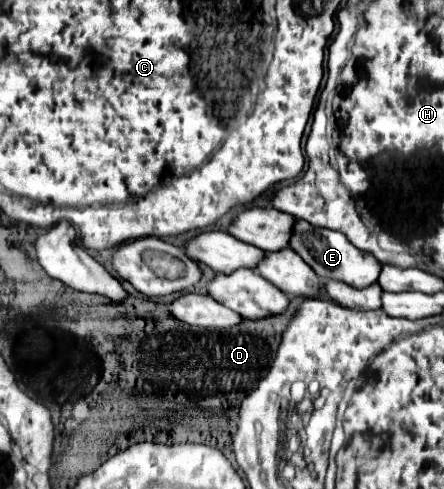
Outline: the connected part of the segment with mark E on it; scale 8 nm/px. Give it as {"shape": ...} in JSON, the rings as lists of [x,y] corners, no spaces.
{"shape":[[[294,219],[290,249],[296,251],[316,271],[320,279],[340,279],[354,287],[368,287],[370,283],[376,283],[380,275],[380,261],[376,261],[370,253],[352,247],[352,243],[348,243],[348,239],[342,233],[332,229],[312,227],[304,219]]]}

